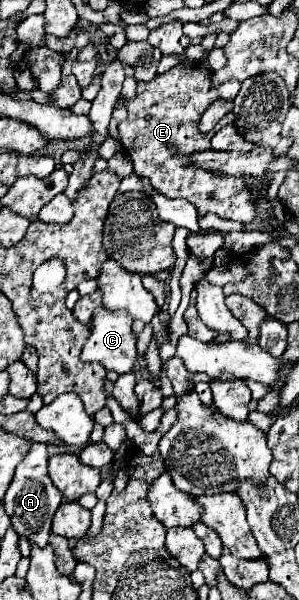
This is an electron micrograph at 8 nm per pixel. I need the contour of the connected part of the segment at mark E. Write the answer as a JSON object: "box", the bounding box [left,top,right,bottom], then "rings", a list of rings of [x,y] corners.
{"box":[119,64,255,224],"rings":[[[199,64],[175,66],[169,72],[155,76],[151,82],[139,82],[137,98],[127,104],[129,116],[119,124],[119,136],[121,146],[133,160],[135,172],[149,178],[151,186],[159,194],[191,202],[197,208],[199,216],[213,212],[219,218],[249,224],[255,220],[255,200],[251,198],[251,192],[245,186],[245,178],[223,176],[211,170],[191,166],[191,156],[195,152],[211,150],[211,138],[215,136],[215,132],[235,121],[234,114],[230,112],[219,121],[215,130],[203,134],[197,128],[203,112],[215,100],[233,100],[239,88],[241,82],[237,80],[213,86],[211,74],[205,74]]]}

